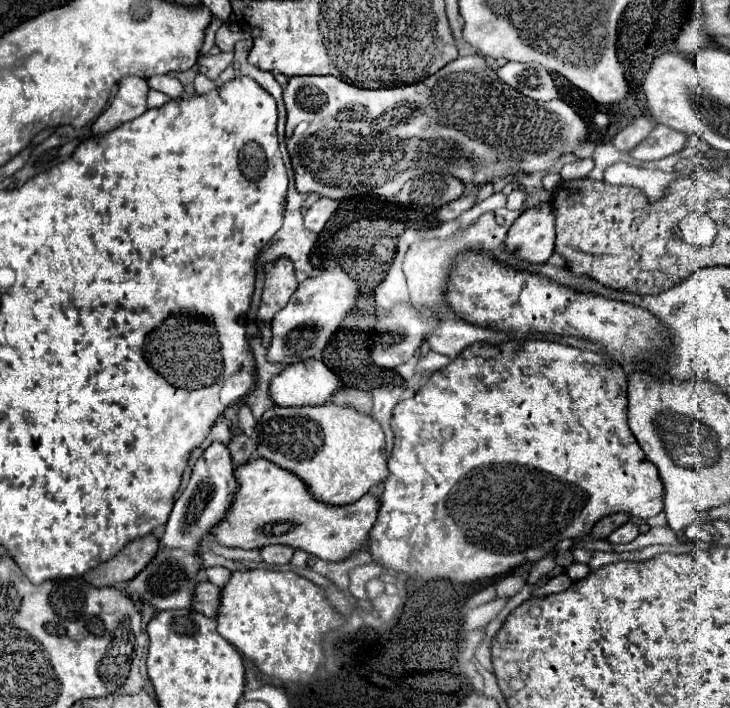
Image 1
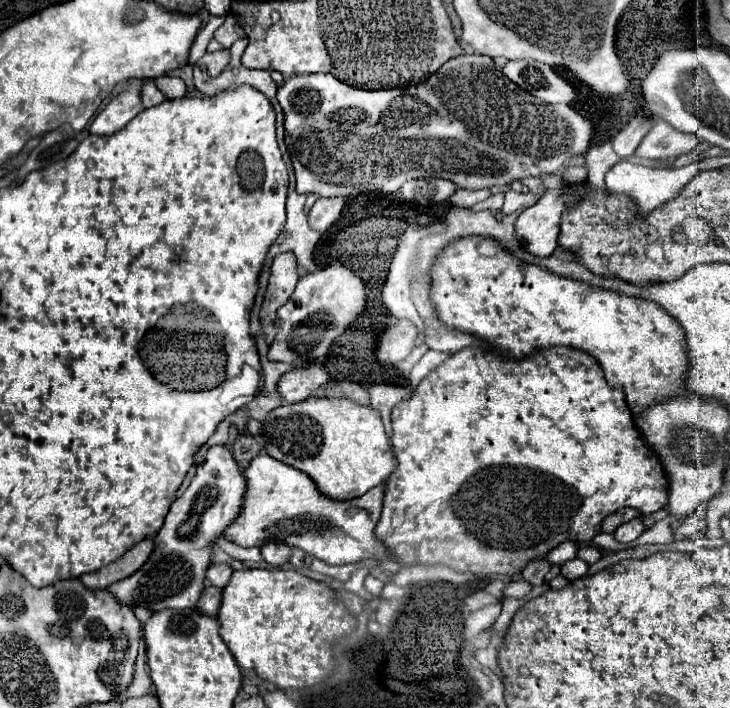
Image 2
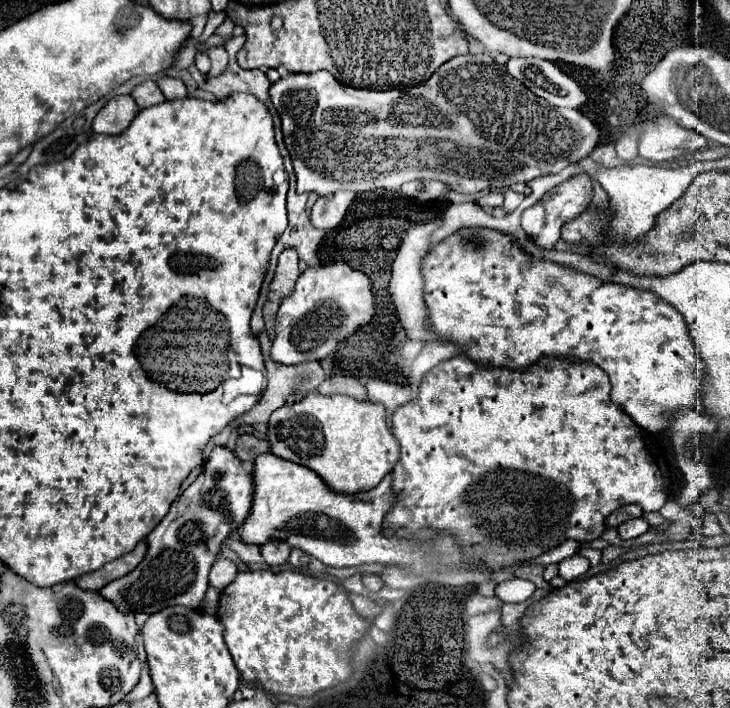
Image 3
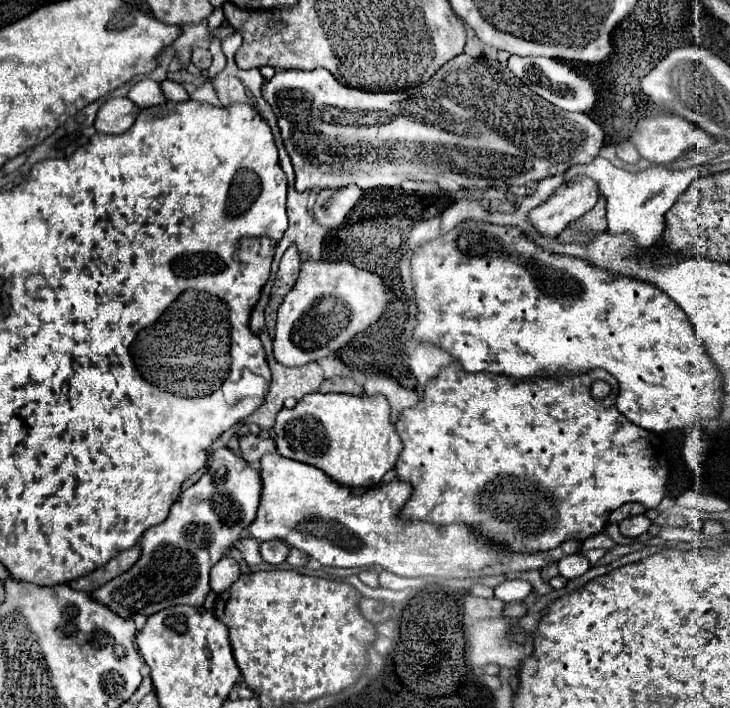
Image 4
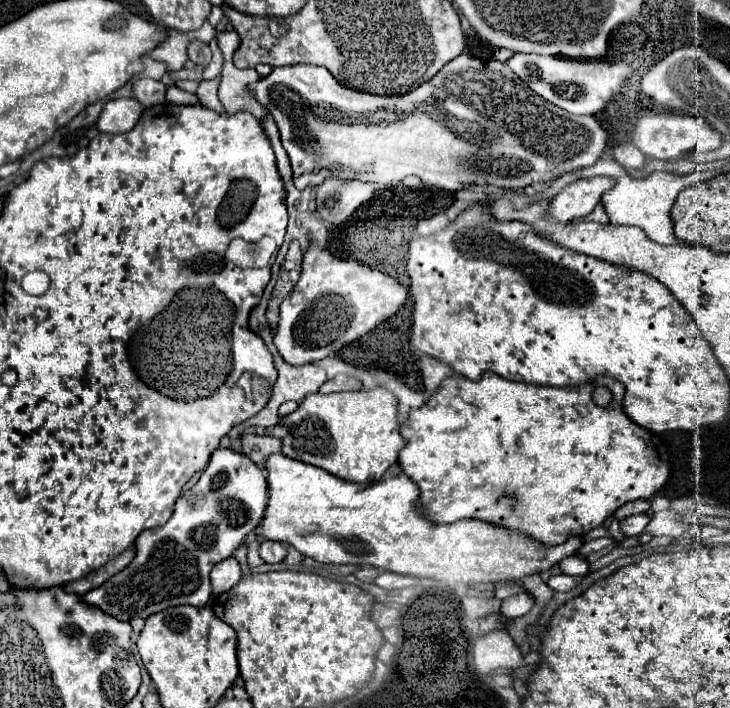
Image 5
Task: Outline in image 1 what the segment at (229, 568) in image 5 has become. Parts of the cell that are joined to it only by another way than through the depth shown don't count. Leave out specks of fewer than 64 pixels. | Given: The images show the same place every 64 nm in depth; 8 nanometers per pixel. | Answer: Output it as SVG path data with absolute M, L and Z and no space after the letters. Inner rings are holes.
M216 566L216 568L208 568L208 570L206 570L206 576L208 576L208 580L210 580L212 584L216 584L216 586L220 586L220 588L222 588L222 586L230 580L232 572L230 572L228 568Z

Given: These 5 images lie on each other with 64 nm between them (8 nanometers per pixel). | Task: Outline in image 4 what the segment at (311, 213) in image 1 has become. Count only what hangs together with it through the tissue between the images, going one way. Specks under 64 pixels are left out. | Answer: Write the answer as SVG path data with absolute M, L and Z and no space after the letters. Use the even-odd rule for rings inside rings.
M354 186L320 192L314 204L314 220L324 228L340 226L362 194L364 190Z

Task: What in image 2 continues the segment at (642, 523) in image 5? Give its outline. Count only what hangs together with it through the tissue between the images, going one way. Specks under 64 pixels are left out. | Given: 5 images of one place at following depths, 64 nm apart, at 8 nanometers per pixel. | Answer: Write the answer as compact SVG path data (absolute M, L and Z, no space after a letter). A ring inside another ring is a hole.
M634 518L632 522L626 522L626 524L622 524L618 530L614 530L614 538L616 538L618 542L628 544L628 542L636 540L642 532L644 532L644 524L642 524L642 520Z

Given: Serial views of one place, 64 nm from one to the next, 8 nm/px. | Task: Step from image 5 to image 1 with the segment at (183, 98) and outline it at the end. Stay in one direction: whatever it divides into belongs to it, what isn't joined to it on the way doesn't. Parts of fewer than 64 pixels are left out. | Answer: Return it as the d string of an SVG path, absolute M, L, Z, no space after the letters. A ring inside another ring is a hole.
M168 74L148 78L148 86L150 86L152 90L158 90L158 92L168 94L170 98L180 98L180 94L182 94L182 90L184 90L182 84L180 84L180 80L174 78L174 76L168 76Z

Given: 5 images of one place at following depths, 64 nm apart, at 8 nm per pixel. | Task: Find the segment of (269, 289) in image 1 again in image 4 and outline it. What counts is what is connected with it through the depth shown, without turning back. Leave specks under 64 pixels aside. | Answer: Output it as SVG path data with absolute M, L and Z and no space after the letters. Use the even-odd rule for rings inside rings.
M290 246L280 260L280 268L278 268L278 274L276 274L276 280L272 286L272 294L270 294L270 300L266 306L266 328L274 328L278 306L282 304L284 296L296 284L298 272L300 272L300 254L298 254L296 246Z

